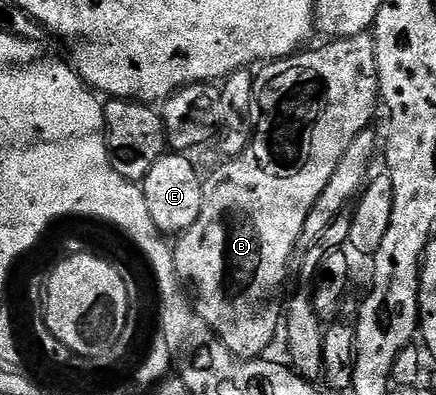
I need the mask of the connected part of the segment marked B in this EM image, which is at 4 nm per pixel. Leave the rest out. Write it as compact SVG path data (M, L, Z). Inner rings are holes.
M371 35L341 36L331 42L324 43L328 44L322 45L317 52L304 50L299 54L293 54L283 60L275 61L269 67L272 68L268 72L270 83L277 84L280 88L286 87L288 80L290 83L296 84L296 100L300 104L272 105L261 103L259 105L258 112L262 118L257 119L256 131L252 134L248 149L244 151L242 156L229 159L225 168L216 168L209 176L206 176L203 181L202 210L198 214L198 222L194 222L194 226L190 226L185 232L181 232L174 244L172 257L176 263L177 277L185 285L192 284L194 291L200 292L200 301L195 301L194 304L196 315L202 317L216 331L216 337L241 360L254 360L263 357L267 353L264 351L271 346L272 339L276 336L276 327L279 324L281 327L282 324L281 313L280 316L276 313L276 308L272 305L272 299L279 294L280 287L283 286L284 279L288 276L288 263L291 262L292 255L296 252L296 243L301 243L304 227L306 226L306 218L310 214L314 202L318 202L318 194L322 194L323 188L326 187L326 182L330 182L330 178L334 175L334 169L338 167L338 162L342 162L342 154L346 154L347 148L350 147L350 142L354 142L354 138L358 138L358 134L369 131L371 124L368 123L371 122L372 115L376 112L376 104L378 108L380 79L378 78L378 66L376 65L376 42ZM267 123L273 124L272 136L276 140L272 140L270 133L264 132L268 128Z

